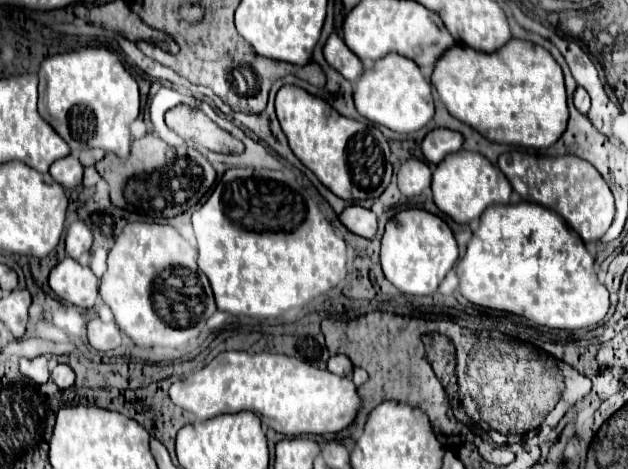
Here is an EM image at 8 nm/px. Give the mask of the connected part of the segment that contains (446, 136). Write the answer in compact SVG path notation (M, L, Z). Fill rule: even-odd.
M434 129L434 131L430 131L424 137L424 141L422 141L422 153L424 153L426 161L440 163L446 155L460 151L462 143L464 143L464 137L458 131Z

